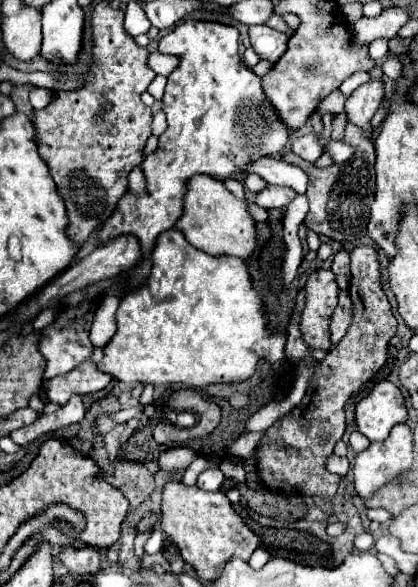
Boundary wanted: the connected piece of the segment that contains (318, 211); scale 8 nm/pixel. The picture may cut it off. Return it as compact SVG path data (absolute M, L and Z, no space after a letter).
M346 125L346 135L344 141L356 147L356 153L350 161L346 163L336 163L326 169L316 167L314 163L308 163L304 159L296 159L290 163L296 163L302 167L308 177L308 201L310 201L310 211L304 219L304 225L318 233L326 235L332 241L356 241L356 239L366 239L366 223L370 217L370 205L374 201L374 161L376 161L376 151L372 141L366 137L366 133L356 127L356 125Z

